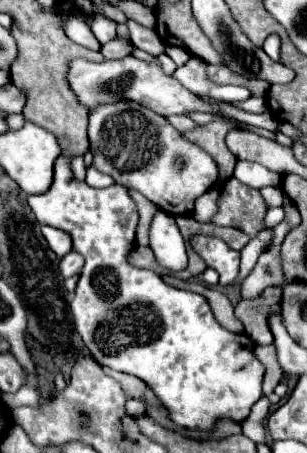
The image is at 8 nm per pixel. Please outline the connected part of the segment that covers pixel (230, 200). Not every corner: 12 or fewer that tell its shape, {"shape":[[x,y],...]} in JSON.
{"shape":[[229,180],[213,222],[255,238],[267,204],[259,190]]}

